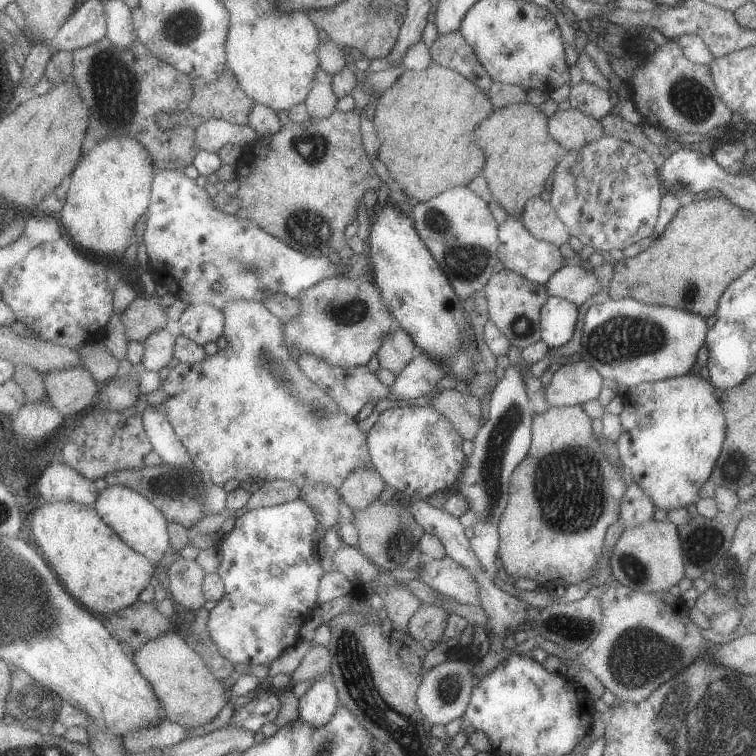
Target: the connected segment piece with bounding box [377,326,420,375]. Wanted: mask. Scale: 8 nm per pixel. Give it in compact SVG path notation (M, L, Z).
M397 326L397 328L393 328L392 332L389 332L388 336L384 338L383 345L377 357L380 367L388 369L397 375L419 354L420 351L409 339L408 334Z

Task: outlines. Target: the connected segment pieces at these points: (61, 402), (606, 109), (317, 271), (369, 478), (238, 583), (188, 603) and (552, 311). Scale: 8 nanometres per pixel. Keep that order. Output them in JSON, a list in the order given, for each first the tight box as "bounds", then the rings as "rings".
[{"bounds":[45,364,98,416],"rings":[[[83,364],[45,376],[46,392],[64,416],[79,414],[97,402],[98,381]]]},{"bounds":[568,80,614,121],"rings":[[[583,80],[570,88],[568,99],[571,109],[577,110],[597,121],[614,111],[608,92]]]},{"bounds":[142,169,349,310],"rings":[[[181,169],[159,171],[157,173],[152,187],[152,202],[146,217],[146,226],[142,235],[143,242],[150,258],[146,270],[152,274],[153,278],[156,279],[158,284],[167,289],[173,296],[179,298],[187,306],[194,303],[208,303],[222,310],[226,305],[228,305],[230,301],[237,299],[264,302],[266,296],[270,295],[271,293],[288,295],[289,297],[298,300],[305,289],[309,289],[314,285],[323,282],[323,280],[332,277],[339,277],[348,270],[349,260],[345,260],[345,258],[341,258],[339,262],[331,262],[327,254],[319,254],[316,251],[312,251],[310,253],[297,251],[291,246],[288,246],[288,244],[285,244],[281,238],[275,238],[275,236],[271,236],[268,231],[265,231],[263,227],[259,227],[254,221],[240,218],[238,214],[231,215],[221,212],[221,210],[218,210],[217,206],[215,206],[214,198],[211,198],[211,196],[207,194],[207,190],[205,190],[204,187],[201,188],[201,186],[199,186],[195,180],[187,178],[187,174],[182,172]]]},{"bounds":[339,465,386,510],"rings":[[[364,465],[347,478],[339,494],[351,510],[367,509],[379,501],[385,484],[386,481],[374,467]]]},{"bounds":[208,495,325,667],"rings":[[[303,495],[283,505],[254,509],[236,518],[233,530],[226,539],[220,540],[222,556],[220,576],[226,585],[226,596],[211,611],[208,623],[209,637],[218,645],[220,654],[233,665],[264,665],[270,667],[288,647],[300,642],[300,629],[314,615],[319,605],[321,578],[325,570],[313,556],[313,532],[317,530],[319,518],[307,504]]]},{"bounds":[168,557,207,611],"rings":[[[179,557],[168,570],[172,600],[191,611],[199,611],[207,602],[204,581],[207,572],[195,560]]]},{"bounds":[539,297,578,349],"rings":[[[548,297],[539,312],[540,340],[551,349],[566,344],[573,334],[577,314],[578,307],[570,301]]]}]

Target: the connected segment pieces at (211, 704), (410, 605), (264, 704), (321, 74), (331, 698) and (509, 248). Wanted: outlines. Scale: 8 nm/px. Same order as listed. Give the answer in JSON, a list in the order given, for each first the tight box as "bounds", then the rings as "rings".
[{"bounds":[133,630,233,728],"rings":[[[172,630],[158,638],[150,639],[140,649],[133,652],[133,661],[145,679],[152,684],[157,699],[164,708],[164,718],[187,728],[194,728],[210,723],[233,698],[230,691],[217,679],[204,659]]]},{"bounds":[381,583,420,633],"rings":[[[393,583],[381,598],[392,624],[392,631],[408,633],[411,616],[420,608],[420,601],[401,583]]]},{"bounds":[225,688,282,733],"rings":[[[272,688],[269,691],[258,693],[259,698],[240,707],[225,726],[236,725],[256,733],[260,732],[267,722],[273,723],[279,717],[282,703],[278,692]]]},{"bounds":[305,68,339,118],"rings":[[[320,68],[316,75],[316,82],[305,103],[310,117],[330,118],[337,108],[337,102],[339,98],[334,90],[334,76]]]},{"bounds":[300,679,340,727],"rings":[[[321,679],[300,698],[300,718],[321,727],[333,721],[340,705],[340,692],[332,679]]]},{"bounds":[496,214,563,286],"rings":[[[506,214],[505,220],[498,226],[498,246],[496,256],[504,269],[519,274],[529,282],[544,286],[547,280],[560,268],[563,267],[563,256],[559,248],[549,242],[534,238],[522,224],[521,216]]]}]

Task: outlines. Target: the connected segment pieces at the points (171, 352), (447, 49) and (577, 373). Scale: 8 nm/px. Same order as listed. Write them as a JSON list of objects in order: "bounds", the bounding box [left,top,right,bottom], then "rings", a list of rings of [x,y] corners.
[{"bounds":[143,329,178,372],"rings":[[[165,329],[151,334],[143,344],[145,348],[143,369],[146,371],[159,372],[173,360],[176,352],[178,337]]]},{"bounds":[428,32,492,92],"rings":[[[458,32],[439,33],[428,49],[432,62],[456,71],[481,91],[488,92],[492,80],[478,64],[473,50]]]},{"bounds":[543,361,605,407],"rings":[[[572,361],[561,365],[548,386],[543,389],[543,397],[550,407],[583,405],[597,399],[605,380],[585,362]]]}]

